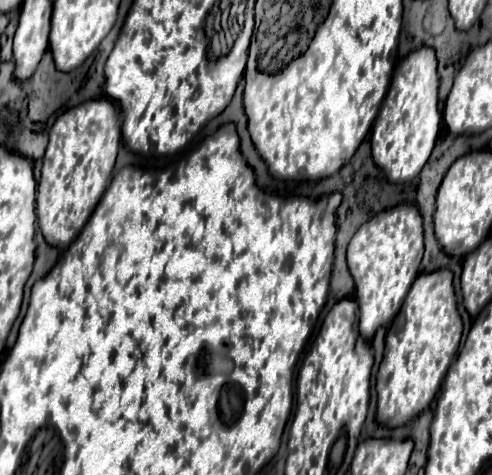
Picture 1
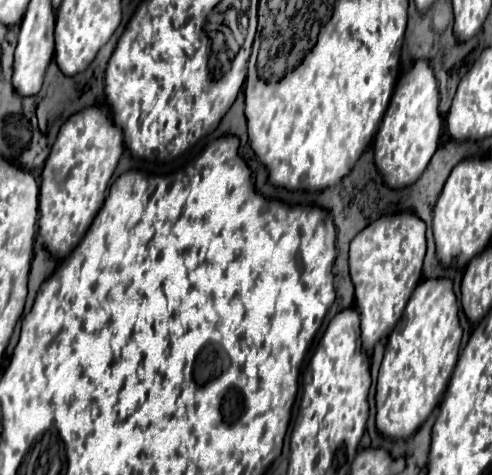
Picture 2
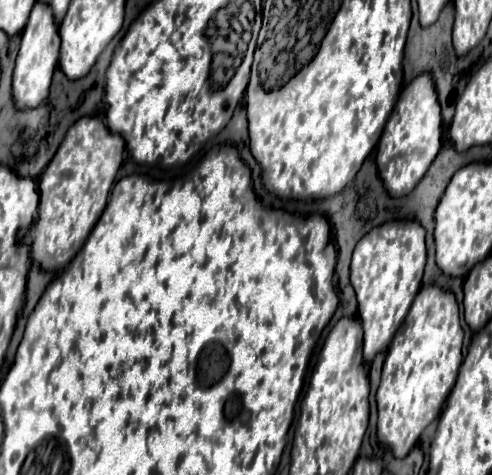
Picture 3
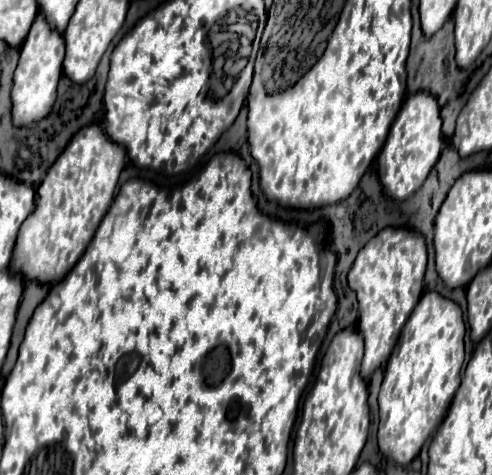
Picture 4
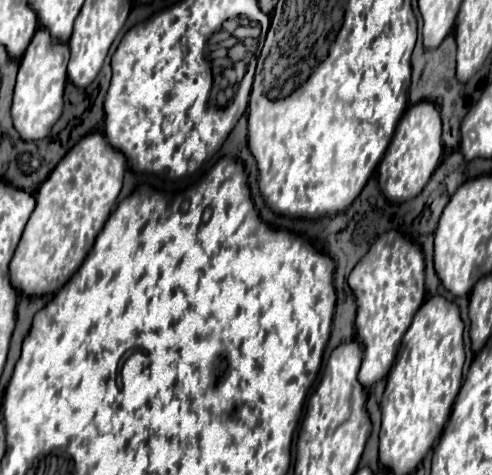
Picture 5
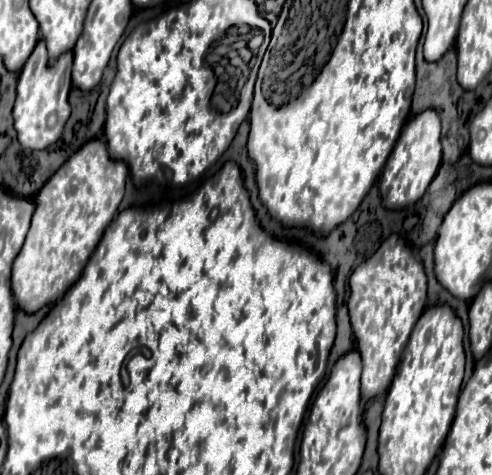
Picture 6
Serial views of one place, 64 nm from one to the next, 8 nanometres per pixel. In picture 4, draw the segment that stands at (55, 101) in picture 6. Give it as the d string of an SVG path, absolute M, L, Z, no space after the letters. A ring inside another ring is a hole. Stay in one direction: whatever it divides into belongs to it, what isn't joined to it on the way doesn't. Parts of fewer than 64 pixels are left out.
M38 12L26 40L20 46L20 60L14 72L14 88L12 88L12 118L16 126L26 126L44 118L56 100L56 86L62 74L62 60L64 60L64 38L60 32L52 32L44 14Z

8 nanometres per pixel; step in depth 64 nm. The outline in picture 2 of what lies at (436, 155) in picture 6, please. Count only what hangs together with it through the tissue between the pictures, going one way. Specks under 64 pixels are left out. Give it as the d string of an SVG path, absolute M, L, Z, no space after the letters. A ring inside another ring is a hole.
M414 60L412 68L406 70L396 82L388 110L374 138L374 162L390 188L404 188L416 182L436 152L442 134L438 104L438 84L430 60Z

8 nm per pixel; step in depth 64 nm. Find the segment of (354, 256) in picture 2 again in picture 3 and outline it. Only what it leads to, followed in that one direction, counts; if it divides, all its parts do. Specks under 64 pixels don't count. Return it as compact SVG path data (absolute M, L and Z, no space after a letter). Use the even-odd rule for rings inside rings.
M392 220L388 224L380 224L380 228L372 228L360 244L356 244L354 254L352 254L352 266L350 266L350 282L356 292L358 300L358 318L364 330L364 360L366 364L372 362L372 358L386 350L394 332L402 324L416 292L420 290L422 282L422 272L426 264L426 244L424 244L424 228L416 220Z

